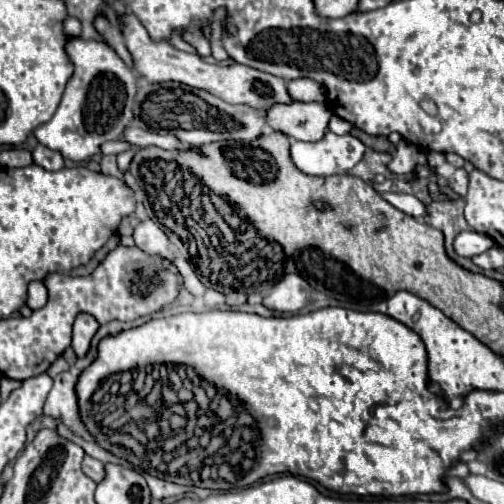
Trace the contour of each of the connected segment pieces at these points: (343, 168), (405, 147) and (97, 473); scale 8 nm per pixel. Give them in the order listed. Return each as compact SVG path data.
M327 132L317 142L291 140L293 164L311 176L347 174L365 154L365 146L351 134L337 136Z
M401 140L397 144L397 152L389 164L389 170L398 175L407 174L412 172L417 164L427 166L427 154L417 146Z
M85 456L81 466L83 466L83 472L85 472L91 480L95 480L95 482L101 482L101 480L105 478L105 468L103 468L103 462L99 462L99 460L91 458L91 456Z

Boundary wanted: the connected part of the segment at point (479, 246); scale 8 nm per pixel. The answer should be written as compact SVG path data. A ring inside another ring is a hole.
M467 230L467 232L459 232L453 240L453 248L459 256L477 256L485 250L489 250L493 246L493 240L487 236L487 234L479 234L479 232L473 232L473 230Z

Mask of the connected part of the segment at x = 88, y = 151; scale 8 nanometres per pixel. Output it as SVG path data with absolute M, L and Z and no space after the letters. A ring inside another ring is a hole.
M69 36L65 52L73 64L73 76L67 82L63 100L55 116L33 130L35 138L51 150L61 152L63 158L85 162L89 156L99 154L99 146L109 140L119 140L121 132L133 124L133 98L135 74L103 40L83 40Z

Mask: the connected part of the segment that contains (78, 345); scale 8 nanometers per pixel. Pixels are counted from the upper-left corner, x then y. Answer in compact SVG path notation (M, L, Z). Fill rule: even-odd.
M79 314L79 318L75 320L75 326L73 326L73 344L71 344L79 358L83 358L89 352L91 340L97 330L99 330L99 322L93 316Z

